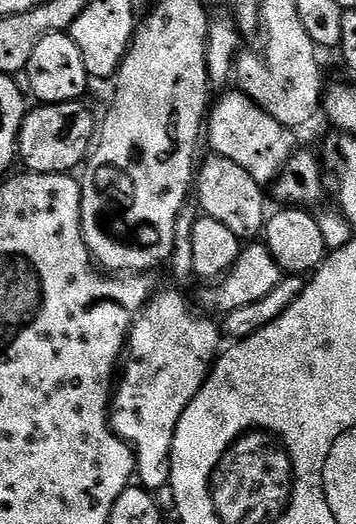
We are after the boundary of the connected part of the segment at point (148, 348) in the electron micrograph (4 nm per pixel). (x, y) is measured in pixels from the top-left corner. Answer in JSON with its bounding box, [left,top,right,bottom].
[109,290,224,492]

